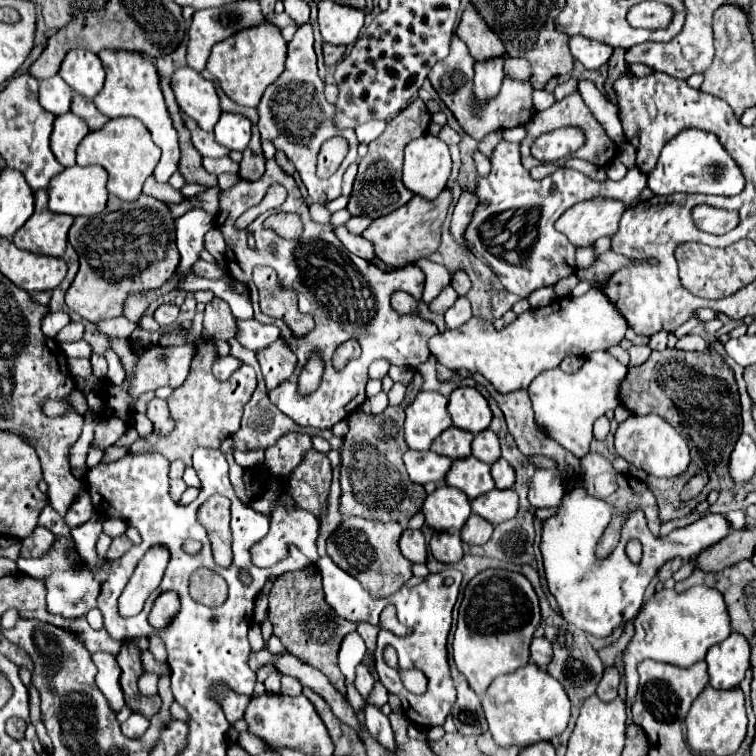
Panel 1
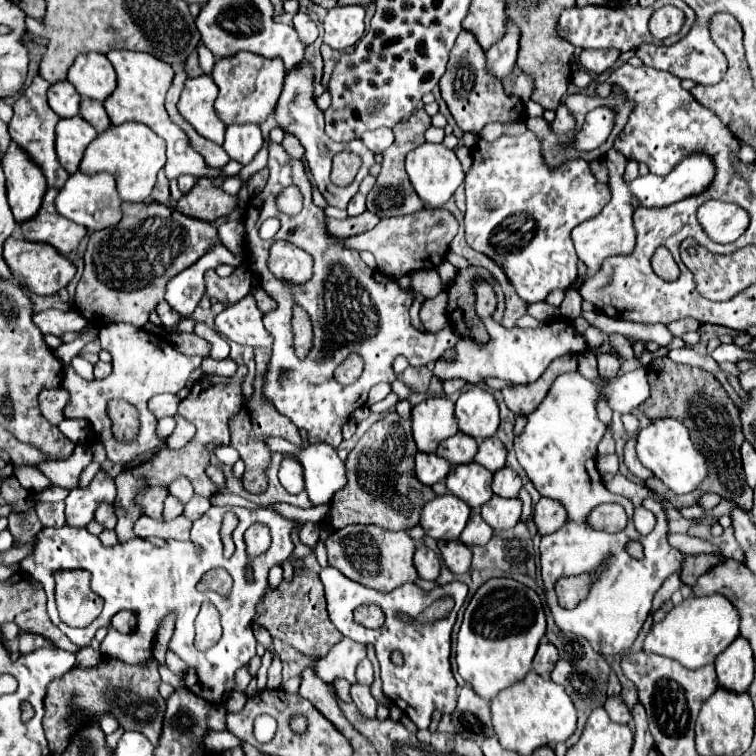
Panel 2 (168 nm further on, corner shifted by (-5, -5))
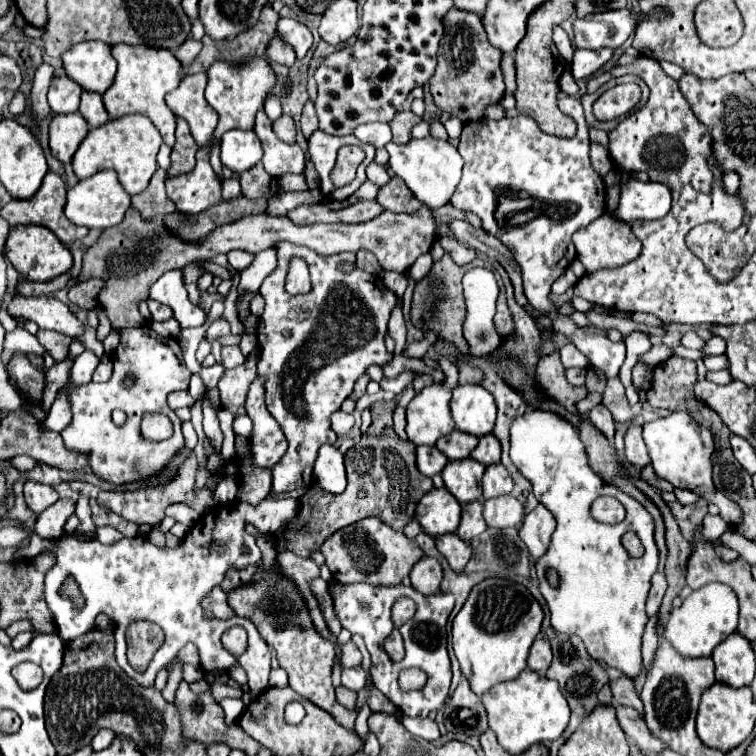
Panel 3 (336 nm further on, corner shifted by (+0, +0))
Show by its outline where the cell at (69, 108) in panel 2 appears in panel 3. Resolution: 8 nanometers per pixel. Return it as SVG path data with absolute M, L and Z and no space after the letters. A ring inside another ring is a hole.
M67 76L53 78L51 88L49 88L49 106L51 106L53 114L77 112L81 92L83 92L83 88L77 82L69 80Z

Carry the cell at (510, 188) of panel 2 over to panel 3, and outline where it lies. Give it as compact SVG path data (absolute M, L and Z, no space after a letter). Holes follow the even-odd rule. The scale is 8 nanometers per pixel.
M561 96L559 108L577 122L577 134L573 138L547 134L529 116L465 122L457 148L465 162L463 178L451 196L451 204L479 216L483 230L511 250L521 268L523 290L529 304L547 312L553 320L553 328L567 334L571 342L591 360L594 368L603 370L607 378L617 378L625 360L625 342L615 344L605 336L583 334L571 320L559 318L547 298L551 284L575 260L575 246L571 242L573 232L585 228L605 212L605 182L589 164L589 130L581 102L571 96ZM517 208L523 208L523 212L531 210L535 214L531 220L517 224L513 222ZM549 214L553 214L553 218Z

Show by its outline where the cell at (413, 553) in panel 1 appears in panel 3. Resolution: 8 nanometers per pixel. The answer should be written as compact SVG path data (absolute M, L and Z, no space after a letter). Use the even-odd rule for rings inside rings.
M423 556L411 570L409 574L411 578L411 584L417 592L423 592L423 594L433 594L433 592L439 592L439 584L441 584L441 564L437 562L437 558L431 558L431 556Z

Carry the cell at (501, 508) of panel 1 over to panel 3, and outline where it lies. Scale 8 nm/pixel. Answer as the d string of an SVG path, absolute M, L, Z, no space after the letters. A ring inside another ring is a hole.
M511 494L483 500L481 506L483 506L483 518L487 526L499 528L499 530L507 526L519 526L525 516L523 504L517 498L513 498Z

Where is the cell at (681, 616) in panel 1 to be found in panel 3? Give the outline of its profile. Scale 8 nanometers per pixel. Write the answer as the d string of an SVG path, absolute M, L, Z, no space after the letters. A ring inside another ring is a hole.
M707 584L695 592L679 608L673 608L669 620L663 626L663 638L671 642L671 646L687 658L703 658L711 656L713 648L721 644L729 634L737 630L737 596L725 584Z

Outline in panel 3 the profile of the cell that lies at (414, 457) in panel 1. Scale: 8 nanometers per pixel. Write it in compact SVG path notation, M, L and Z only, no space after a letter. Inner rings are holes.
M417 446L417 468L423 476L439 474L445 466L447 458L435 446Z

